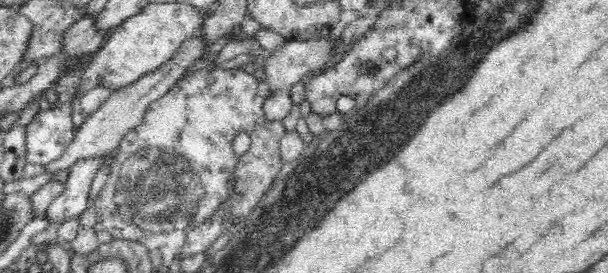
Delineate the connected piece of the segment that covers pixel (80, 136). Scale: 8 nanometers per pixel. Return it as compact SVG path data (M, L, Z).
M194 36L189 41L182 44L179 53L171 61L167 61L158 70L152 71L142 78L137 79L128 86L120 87L106 92L106 98L100 106L87 114L86 120L75 129L73 140L69 143L65 152L63 152L54 162L44 166L46 173L59 173L67 171L85 159L111 159L115 150L120 147L124 135L140 125L143 116L149 107L149 104L162 95L165 95L172 87L183 77L183 73L203 57L203 51L206 47L202 43L200 36Z

